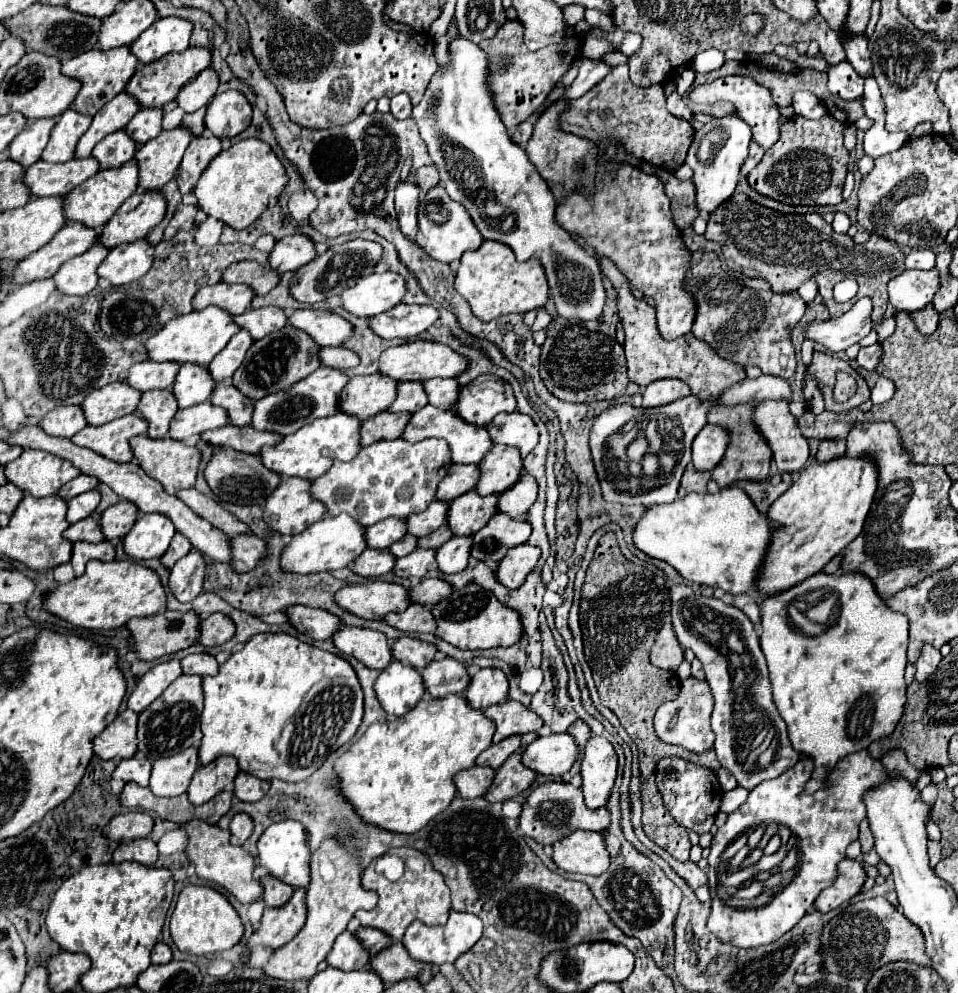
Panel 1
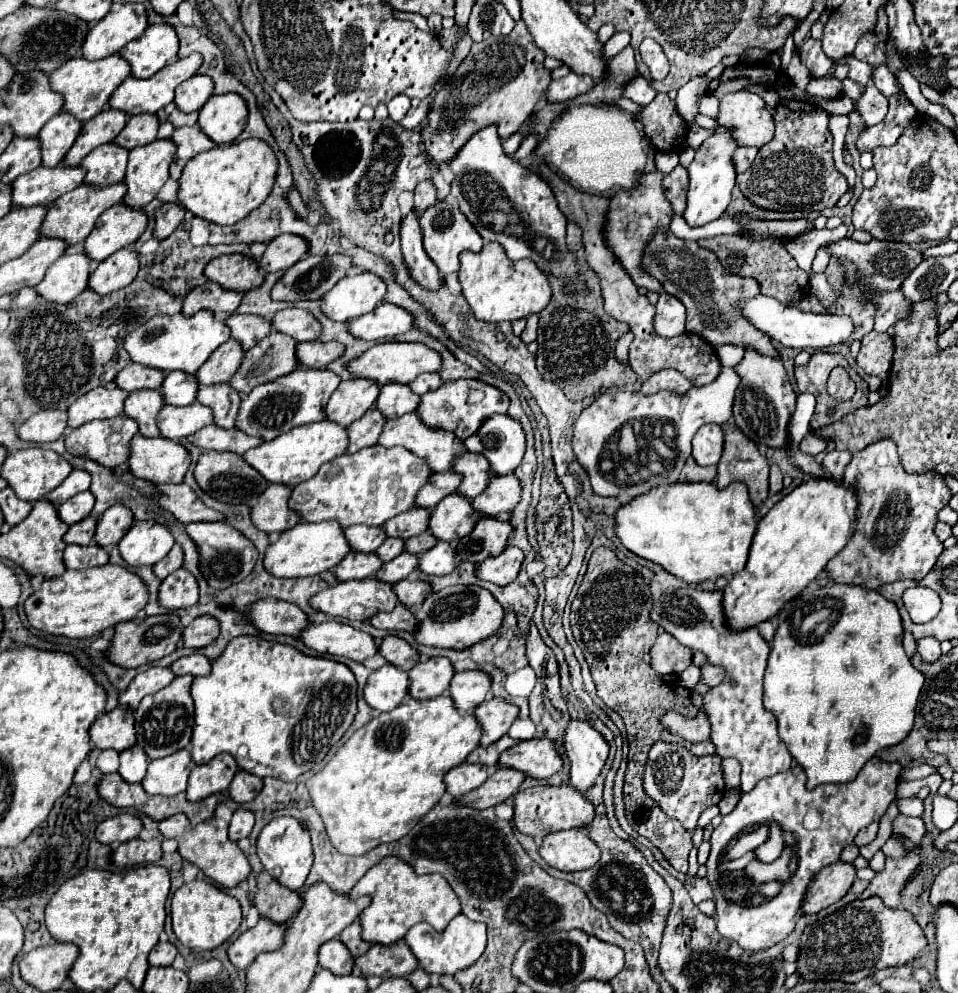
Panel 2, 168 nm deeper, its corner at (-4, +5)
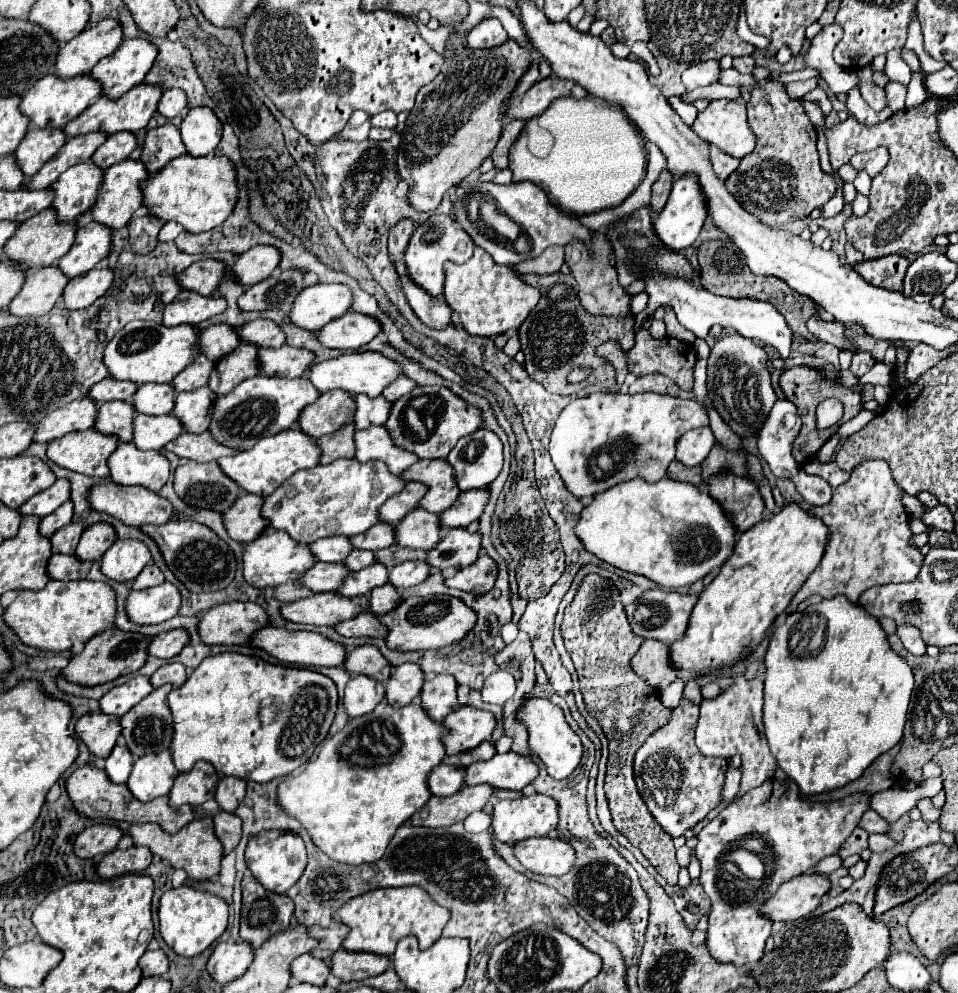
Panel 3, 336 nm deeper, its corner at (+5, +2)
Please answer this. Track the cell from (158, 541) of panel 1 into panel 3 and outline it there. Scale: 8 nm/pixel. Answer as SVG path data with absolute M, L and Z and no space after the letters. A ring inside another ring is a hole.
M115 540L101 558L101 572L115 582L131 582L147 566L151 554L139 540Z

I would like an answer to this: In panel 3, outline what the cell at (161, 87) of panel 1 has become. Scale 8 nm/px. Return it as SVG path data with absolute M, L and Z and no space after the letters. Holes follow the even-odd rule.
M139 84L139 88L131 88L127 96L121 96L115 104L111 100L103 100L103 96L91 104L83 114L79 114L75 120L65 124L63 134L67 138L75 138L79 134L89 134L89 132L105 132L105 134L115 134L115 132L137 132L147 126L151 116L157 112L157 102L159 102L159 88L147 88L147 84Z

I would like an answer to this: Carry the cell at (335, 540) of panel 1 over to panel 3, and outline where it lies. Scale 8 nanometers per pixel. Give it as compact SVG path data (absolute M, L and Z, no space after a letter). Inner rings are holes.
M265 528L261 536L253 542L249 542L243 550L243 578L255 588L273 588L285 582L297 582L307 568L315 564L315 558L311 556L307 544L299 544L287 536L283 530L273 530Z

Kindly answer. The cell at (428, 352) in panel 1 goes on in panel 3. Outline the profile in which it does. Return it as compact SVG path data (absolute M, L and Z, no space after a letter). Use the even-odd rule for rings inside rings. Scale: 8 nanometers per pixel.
M351 352L351 354L341 354L337 358L325 360L321 364L313 364L307 372L311 384L323 394L329 390L345 390L351 396L355 394L367 394L371 398L379 396L383 392L383 388L387 384L391 384L391 380L395 380L397 376L401 376L401 368L397 362L387 360L385 356L381 356L379 352ZM357 356L357 358L351 358Z

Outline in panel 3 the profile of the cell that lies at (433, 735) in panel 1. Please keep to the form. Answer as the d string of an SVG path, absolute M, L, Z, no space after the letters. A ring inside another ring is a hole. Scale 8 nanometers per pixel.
M381 702L371 714L349 720L349 724L341 732L337 732L335 736L325 740L321 744L317 756L307 762L303 772L289 776L283 782L279 782L277 804L283 808L283 812L287 816L301 822L301 826L311 836L313 844L319 850L323 850L329 858L333 858L337 862L347 862L347 864L377 862L385 854L385 848L387 848L391 836L395 834L395 830L401 824L405 824L431 798L431 792L427 788L427 776L431 774L431 770L435 766L441 764L441 760L445 756L445 750L441 744L443 732L445 732L445 728L441 724L435 724L423 712L423 708L419 704L407 704L403 708L391 708L387 702ZM361 726L375 728L373 748L377 748L377 750L373 750L373 752L377 752L375 756L379 756L379 760L371 762L369 768L351 766L339 754L339 746L347 740L347 736L353 730L357 730Z

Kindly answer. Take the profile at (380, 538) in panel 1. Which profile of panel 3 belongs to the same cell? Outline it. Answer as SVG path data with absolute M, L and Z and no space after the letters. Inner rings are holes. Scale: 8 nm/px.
M331 536L327 540L317 540L309 544L311 554L319 562L343 562L351 552L351 544L347 544L347 536Z

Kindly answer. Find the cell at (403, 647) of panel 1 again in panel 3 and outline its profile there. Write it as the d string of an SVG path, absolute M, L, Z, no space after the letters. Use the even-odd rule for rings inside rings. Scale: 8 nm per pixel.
M369 644L347 652L343 668L351 674L369 676L381 684L389 680L389 670L391 670L387 660L383 660L383 654L375 646L369 646Z

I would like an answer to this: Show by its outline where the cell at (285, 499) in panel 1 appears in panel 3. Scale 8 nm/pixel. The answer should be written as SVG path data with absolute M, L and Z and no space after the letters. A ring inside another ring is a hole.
M241 494L235 504L223 514L223 526L227 534L241 544L247 544L255 540L267 526L267 520L259 516L259 508L263 506L261 496Z

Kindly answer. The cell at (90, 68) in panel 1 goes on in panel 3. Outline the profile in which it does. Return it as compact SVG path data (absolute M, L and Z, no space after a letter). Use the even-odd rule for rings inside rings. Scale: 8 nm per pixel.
M45 76L33 84L21 98L21 114L31 120L35 128L63 128L85 108L89 108L99 98L99 84L89 76L77 76L75 80L55 80L55 76Z

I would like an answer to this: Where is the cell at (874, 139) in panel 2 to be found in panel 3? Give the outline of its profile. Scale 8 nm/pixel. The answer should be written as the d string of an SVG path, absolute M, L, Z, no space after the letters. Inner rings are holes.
M877 148L873 152L855 154L851 158L851 166L857 170L865 170L871 178L875 178L887 166L887 160L889 160L889 152L885 148Z

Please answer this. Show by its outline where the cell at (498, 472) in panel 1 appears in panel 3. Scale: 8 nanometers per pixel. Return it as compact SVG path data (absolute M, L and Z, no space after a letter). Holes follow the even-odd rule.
M417 460L413 466L401 472L405 482L421 482L427 486L425 496L419 500L419 508L427 512L445 512L459 496L451 466L445 460Z

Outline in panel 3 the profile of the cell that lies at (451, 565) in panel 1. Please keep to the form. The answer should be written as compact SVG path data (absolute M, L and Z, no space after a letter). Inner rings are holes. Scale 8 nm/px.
M407 562L407 564L397 564L395 568L389 570L389 584L395 586L397 590L401 588L411 588L421 584L429 576L427 562Z

